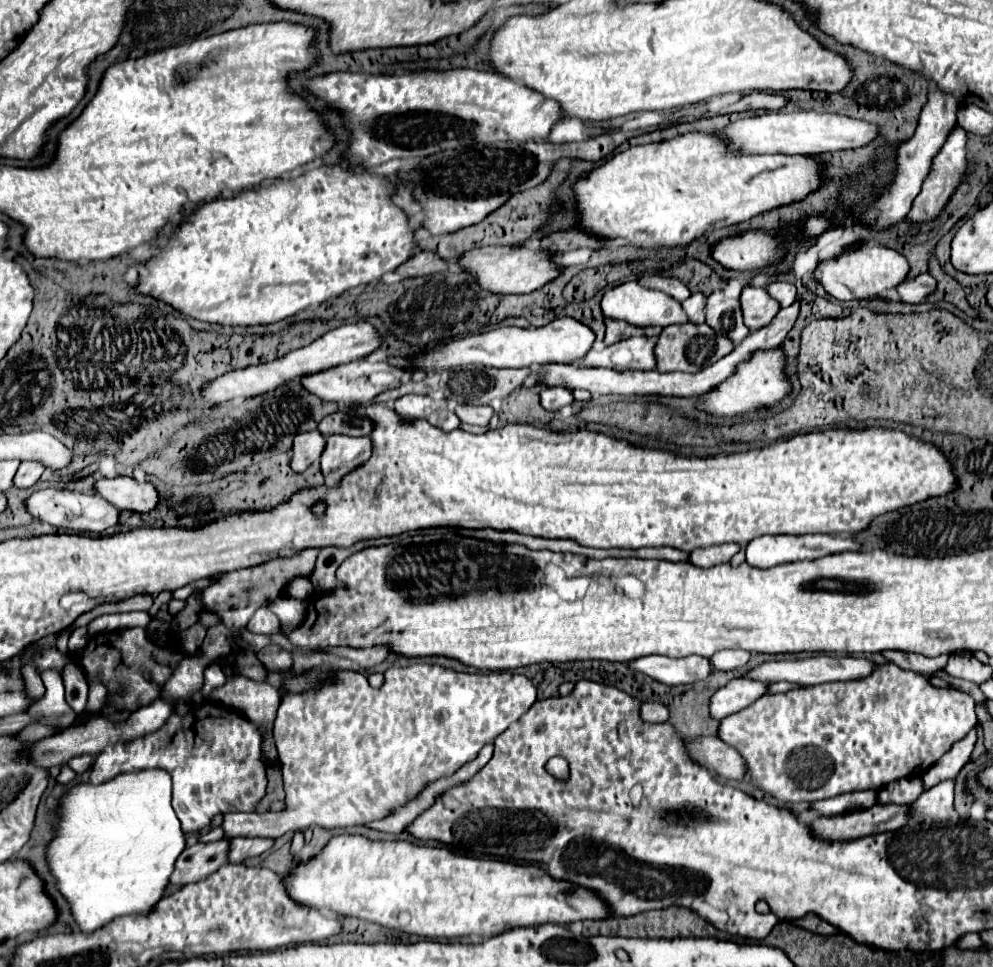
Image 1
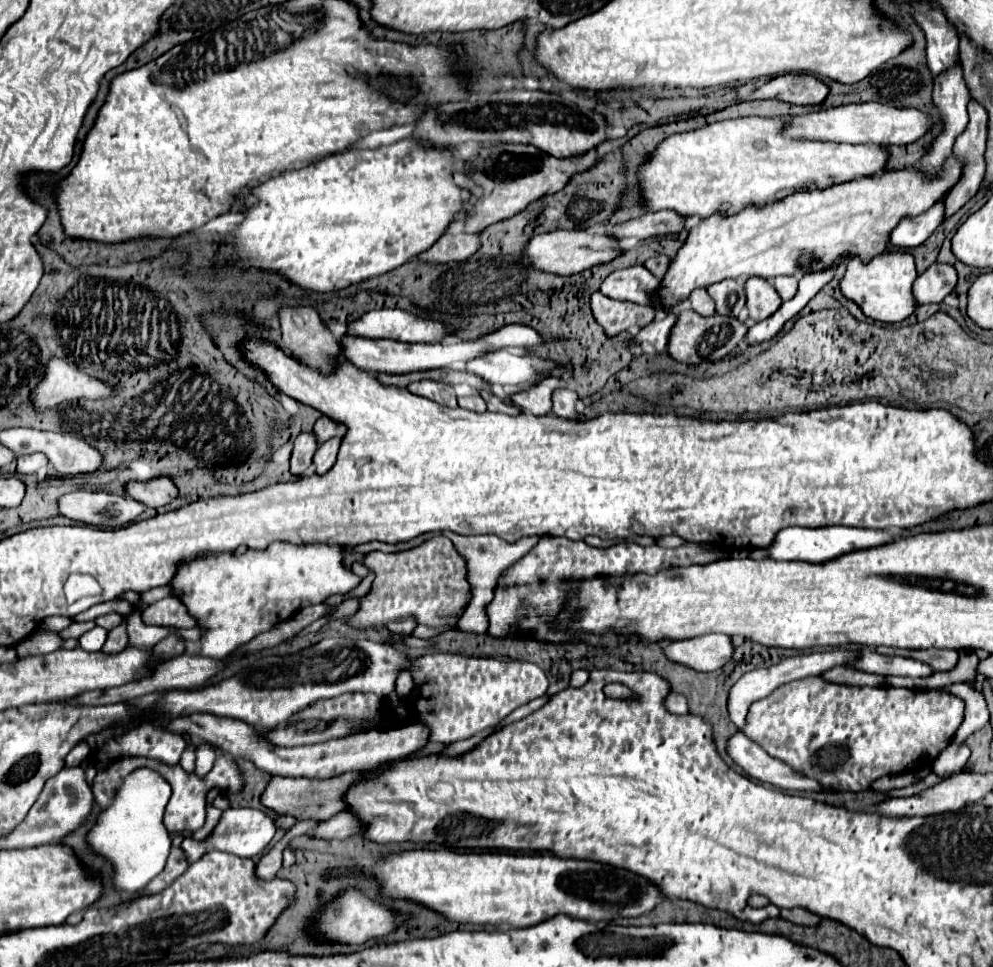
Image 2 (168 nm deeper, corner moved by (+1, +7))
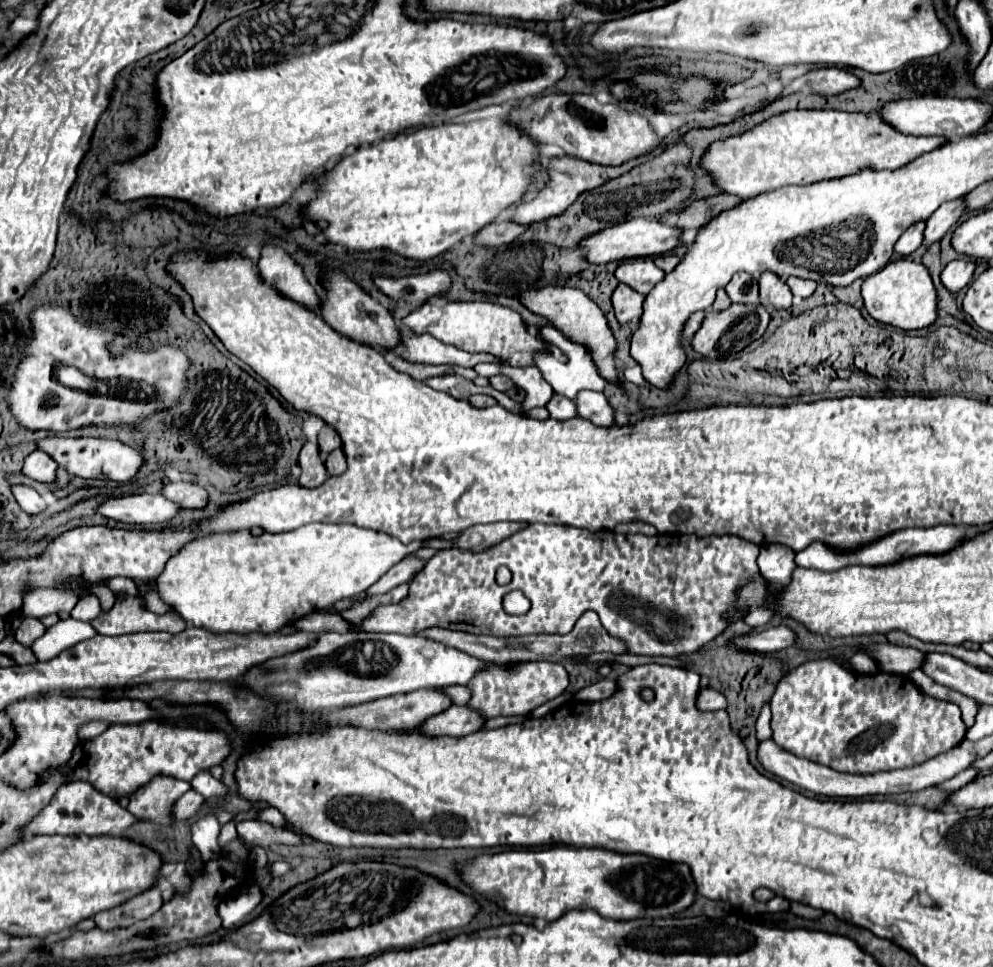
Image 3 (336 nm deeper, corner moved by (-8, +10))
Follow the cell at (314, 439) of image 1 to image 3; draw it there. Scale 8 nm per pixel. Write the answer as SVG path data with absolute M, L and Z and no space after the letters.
M306 442L302 452L300 452L300 480L298 484L304 488L318 488L322 486L322 482L326 482L328 474L326 474L326 466L324 466L324 458L318 450L316 442Z

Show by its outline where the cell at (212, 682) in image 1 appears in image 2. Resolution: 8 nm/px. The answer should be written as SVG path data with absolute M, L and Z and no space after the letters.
M275 541L265 551L245 551L243 555L217 555L189 561L173 577L175 595L205 629L201 655L223 659L237 643L247 643L255 635L271 629L279 621L307 605L321 603L329 595L347 593L359 585L359 577L341 565L339 545L289 545Z

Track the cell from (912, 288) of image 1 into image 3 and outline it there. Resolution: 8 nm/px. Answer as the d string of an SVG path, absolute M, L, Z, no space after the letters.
M962 258L954 260L942 270L942 282L950 292L956 294L958 290L962 290L964 286L970 284L970 280L974 276L974 270L976 270L976 262L962 260Z

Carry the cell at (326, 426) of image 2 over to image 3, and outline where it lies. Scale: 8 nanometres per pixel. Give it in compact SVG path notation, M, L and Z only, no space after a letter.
M324 426L320 432L318 432L318 448L320 448L320 454L328 456L332 450L340 448L342 442L340 442L340 436L330 428L330 426Z

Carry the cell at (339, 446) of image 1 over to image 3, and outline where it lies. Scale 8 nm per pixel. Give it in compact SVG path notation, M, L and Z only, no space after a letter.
M340 448L334 450L326 458L326 470L328 470L328 476L340 476L340 474L346 472L346 456L344 456L344 452Z

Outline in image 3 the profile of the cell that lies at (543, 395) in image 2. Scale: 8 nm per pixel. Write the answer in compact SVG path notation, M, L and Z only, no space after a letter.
M558 394L552 396L552 400L546 404L546 408L548 408L550 416L552 416L554 420L558 420L558 422L570 420L570 418L576 416L576 404L574 404L572 400L568 400L568 398L558 396Z

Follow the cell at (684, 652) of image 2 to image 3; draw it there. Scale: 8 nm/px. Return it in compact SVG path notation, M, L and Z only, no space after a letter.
M780 624L774 628L768 628L756 636L738 636L734 642L744 650L756 650L756 652L778 652L784 648L790 648L796 644L796 634Z

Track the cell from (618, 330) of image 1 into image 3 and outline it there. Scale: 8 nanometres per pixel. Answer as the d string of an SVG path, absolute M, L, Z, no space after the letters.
M618 284L618 288L612 294L612 306L614 306L618 322L626 324L634 318L640 318L642 316L642 302L644 302L642 294L638 294L636 290L632 290L626 284Z

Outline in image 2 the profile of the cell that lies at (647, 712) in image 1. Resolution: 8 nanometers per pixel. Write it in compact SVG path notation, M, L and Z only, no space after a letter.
M669 693L669 697L665 697L665 709L669 713L675 713L675 715L685 715L687 713L687 701L679 693Z

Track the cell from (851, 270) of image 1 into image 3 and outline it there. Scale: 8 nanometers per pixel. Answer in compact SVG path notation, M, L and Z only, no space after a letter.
M910 258L892 260L878 274L868 276L862 284L862 298L874 320L902 330L920 330L934 324L938 318L938 294L930 272L922 262L914 262Z

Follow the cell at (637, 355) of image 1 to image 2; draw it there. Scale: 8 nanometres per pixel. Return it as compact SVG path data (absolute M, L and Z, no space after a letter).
M677 311L673 315L663 317L663 319L655 319L647 327L643 327L637 335L633 335L629 339L629 343L633 343L633 345L651 343L657 353L663 353L667 349L667 337L669 337L669 331L671 331L675 319L677 319Z

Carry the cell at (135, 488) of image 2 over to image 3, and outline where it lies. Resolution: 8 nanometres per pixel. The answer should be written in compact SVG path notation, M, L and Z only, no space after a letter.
M180 482L180 484L168 484L162 494L178 504L182 504L184 508L192 508L192 510L200 510L208 504L208 492L196 484L190 482Z

